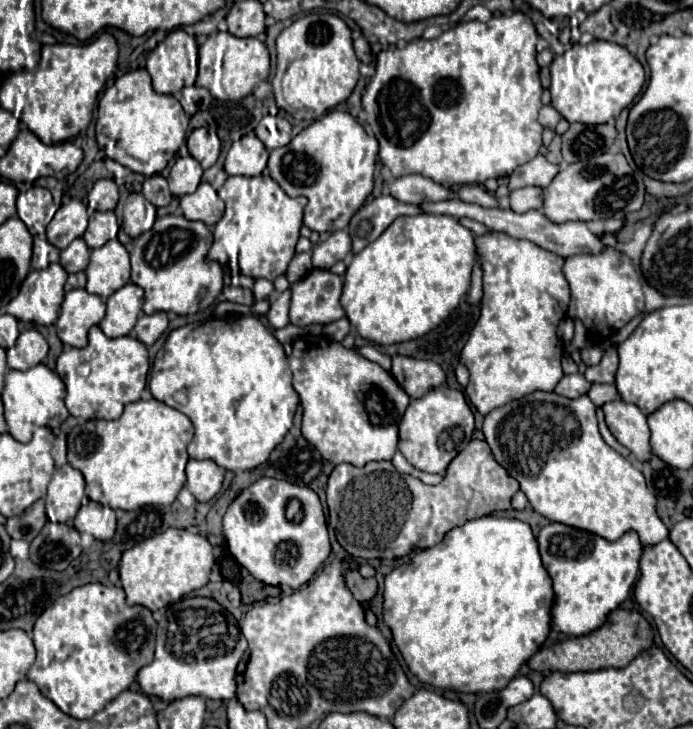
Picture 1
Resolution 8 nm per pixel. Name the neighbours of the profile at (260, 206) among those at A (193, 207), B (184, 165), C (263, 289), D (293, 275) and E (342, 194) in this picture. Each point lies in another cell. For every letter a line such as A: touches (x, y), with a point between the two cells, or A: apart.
A: touches (224, 206)
B: apart
C: touches (264, 278)
D: touches (289, 263)
E: touches (289, 195)

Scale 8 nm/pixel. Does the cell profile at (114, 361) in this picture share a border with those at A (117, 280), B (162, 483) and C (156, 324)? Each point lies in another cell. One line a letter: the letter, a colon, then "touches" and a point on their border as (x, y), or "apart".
A: apart
B: touches (111, 419)
C: touches (139, 340)

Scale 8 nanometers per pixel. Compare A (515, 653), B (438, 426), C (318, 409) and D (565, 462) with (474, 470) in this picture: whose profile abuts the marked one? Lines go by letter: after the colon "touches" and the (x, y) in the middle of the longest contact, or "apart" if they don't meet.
A: touches (455, 527)
B: touches (456, 455)
C: touches (362, 465)
D: touches (501, 464)

